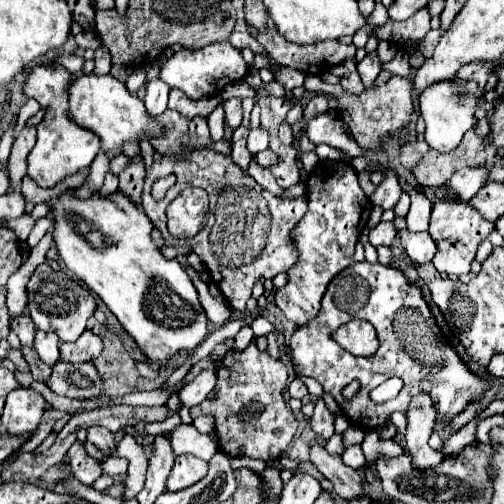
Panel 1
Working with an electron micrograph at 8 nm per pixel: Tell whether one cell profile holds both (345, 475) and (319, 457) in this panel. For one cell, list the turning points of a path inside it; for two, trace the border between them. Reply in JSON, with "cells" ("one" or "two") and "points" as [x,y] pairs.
{"cells":"one","points":[[332,465]]}

